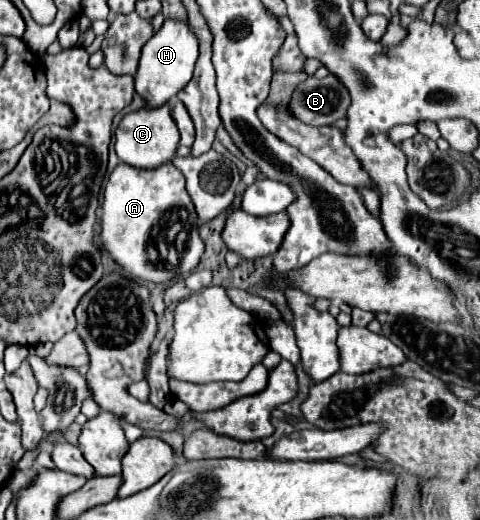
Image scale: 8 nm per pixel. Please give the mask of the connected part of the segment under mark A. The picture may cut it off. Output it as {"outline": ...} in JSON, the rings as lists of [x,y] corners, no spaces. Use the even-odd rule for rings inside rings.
{"outline":[[[167,161],[157,169],[137,169],[125,163],[119,163],[109,175],[105,193],[103,193],[103,213],[101,213],[101,239],[111,257],[125,269],[133,279],[147,279],[153,283],[171,281],[175,275],[191,273],[203,255],[203,241],[199,237],[197,213],[191,203],[191,197],[185,189],[185,177],[177,167]]]}

